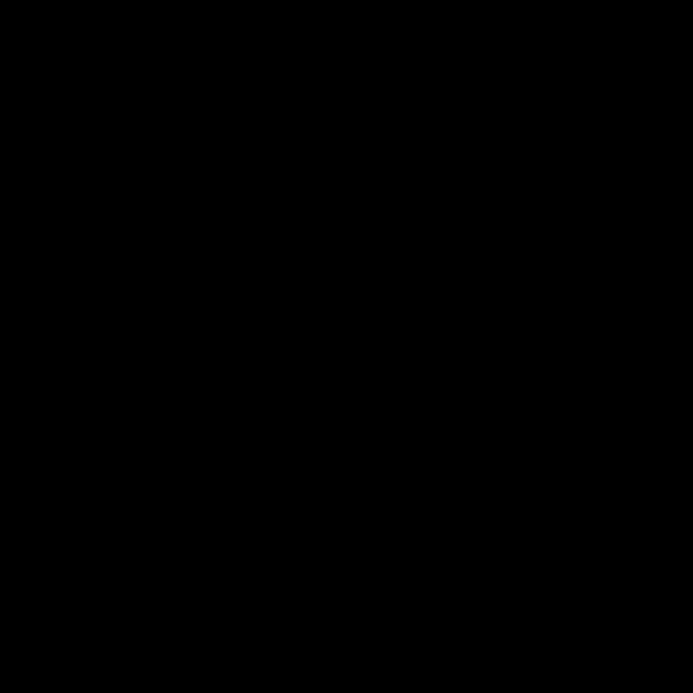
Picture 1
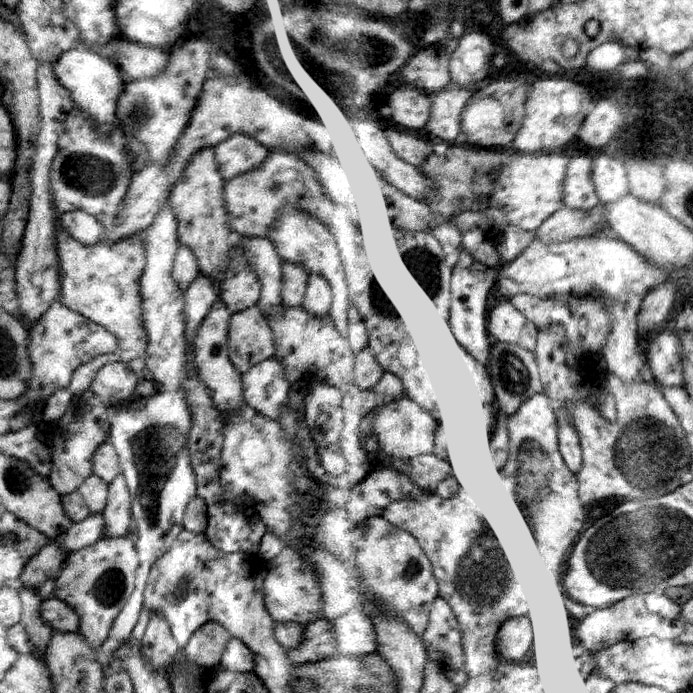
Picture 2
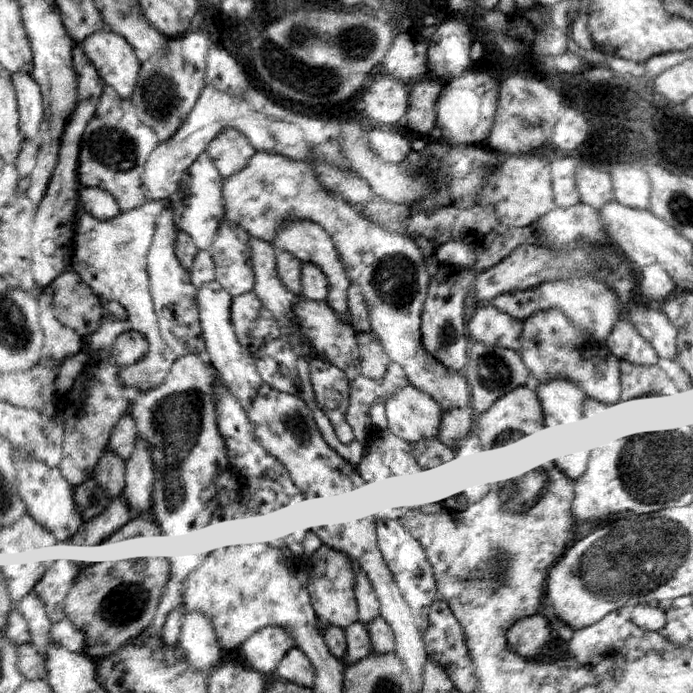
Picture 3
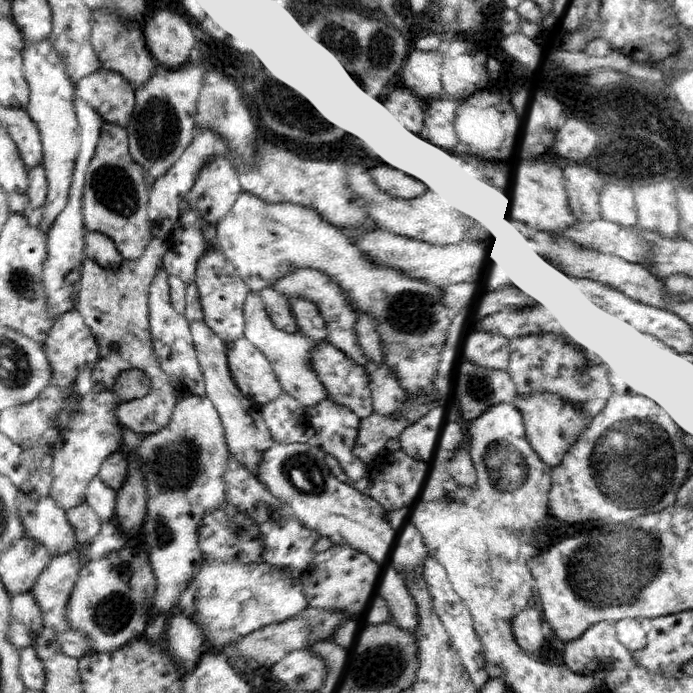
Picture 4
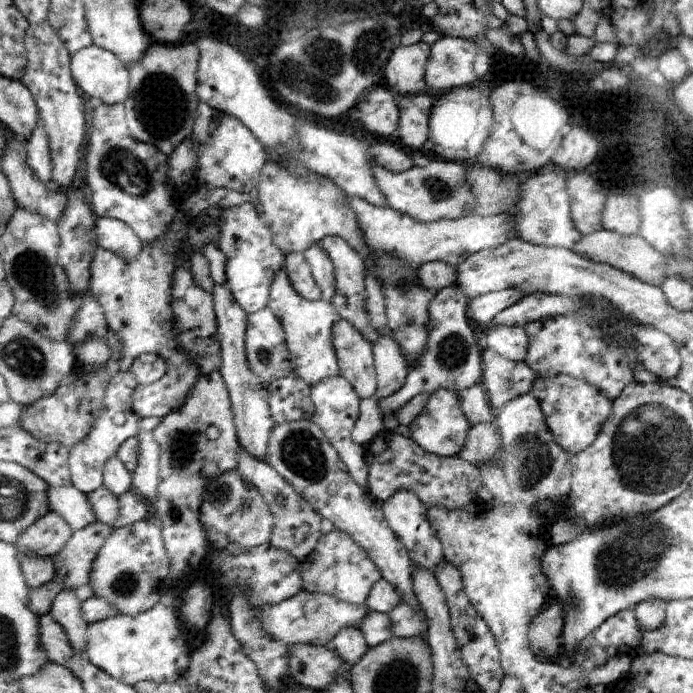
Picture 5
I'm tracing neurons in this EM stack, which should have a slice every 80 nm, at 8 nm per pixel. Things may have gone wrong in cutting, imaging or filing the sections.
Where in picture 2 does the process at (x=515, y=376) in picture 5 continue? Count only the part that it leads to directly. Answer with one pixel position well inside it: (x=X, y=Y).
(x=513, y=374)

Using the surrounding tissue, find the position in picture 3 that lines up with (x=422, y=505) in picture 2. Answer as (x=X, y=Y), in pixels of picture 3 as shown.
(x=426, y=513)

